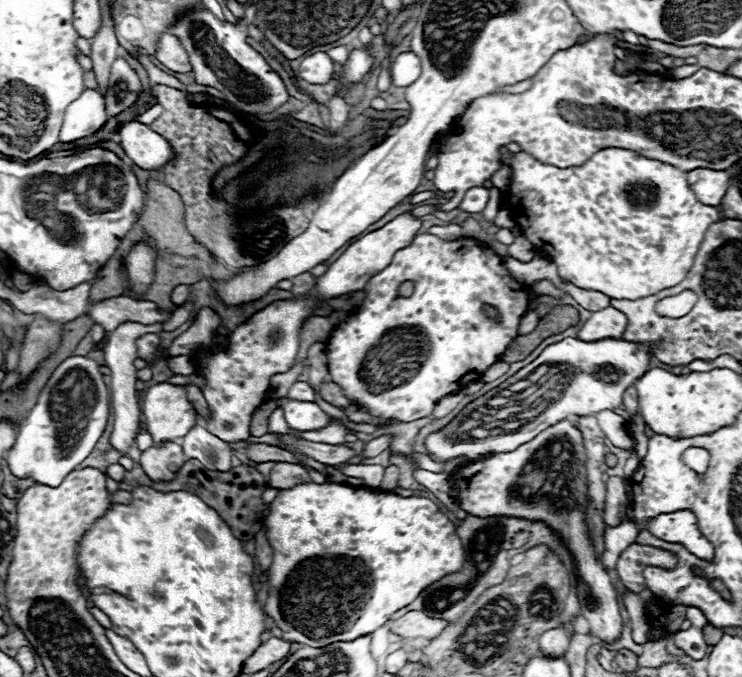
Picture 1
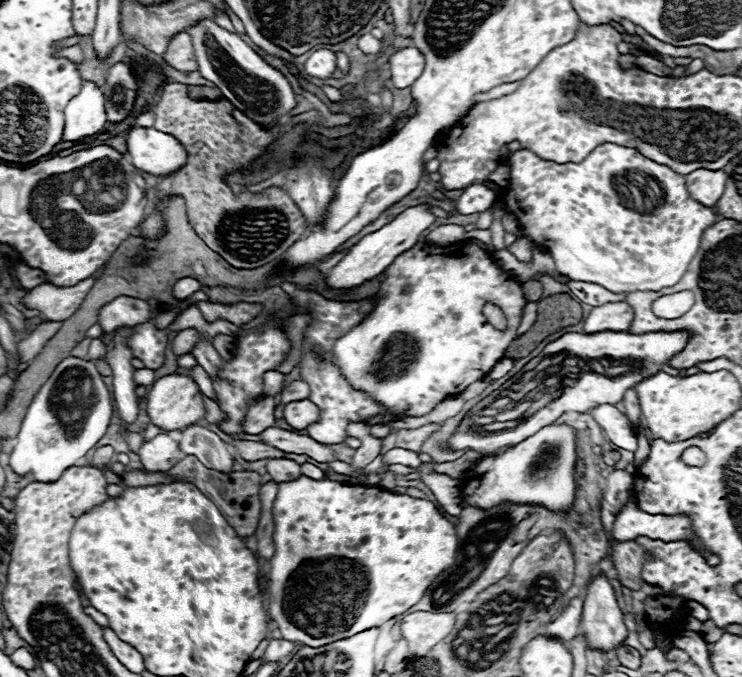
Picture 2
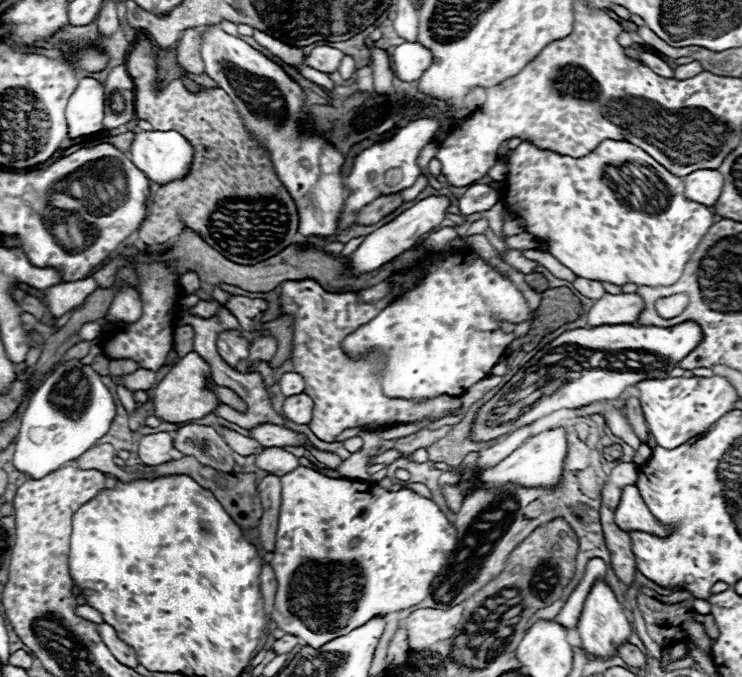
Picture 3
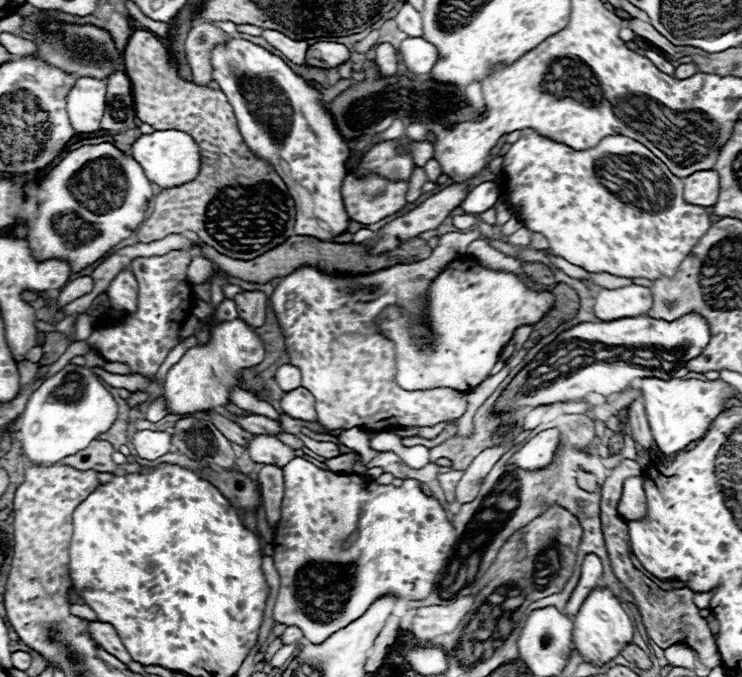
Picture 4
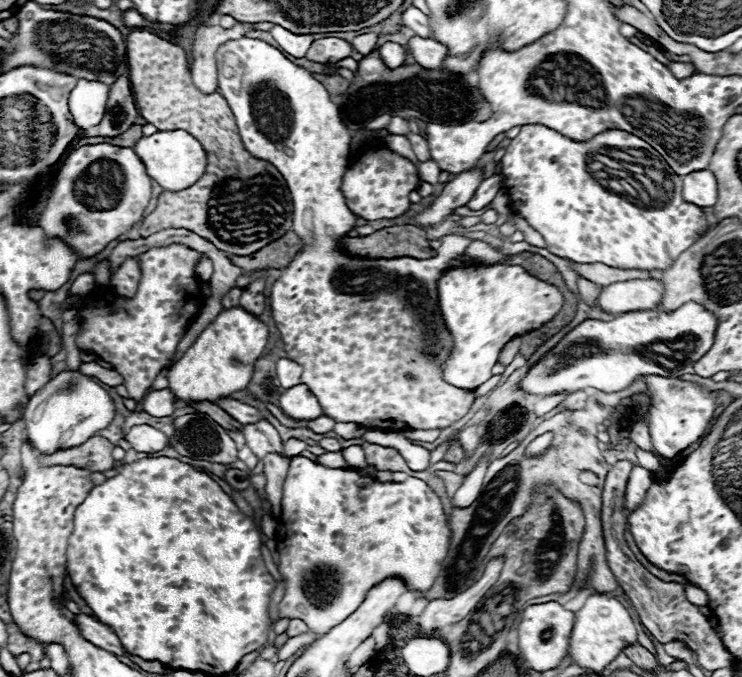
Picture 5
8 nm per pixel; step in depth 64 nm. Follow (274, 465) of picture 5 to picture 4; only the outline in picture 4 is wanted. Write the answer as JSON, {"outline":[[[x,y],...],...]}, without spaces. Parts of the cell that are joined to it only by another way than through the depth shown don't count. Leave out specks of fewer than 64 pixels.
{"outline":[[[262,466],[258,474],[258,484],[260,484],[260,494],[264,502],[264,512],[266,512],[266,522],[276,528],[280,520],[280,502],[284,496],[284,478],[282,470],[278,466]]]}

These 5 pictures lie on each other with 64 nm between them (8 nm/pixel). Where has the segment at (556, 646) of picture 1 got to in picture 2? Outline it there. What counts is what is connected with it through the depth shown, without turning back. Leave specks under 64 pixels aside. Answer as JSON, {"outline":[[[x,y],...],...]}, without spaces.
{"outline":[[[582,596],[572,600],[572,604],[564,608],[564,612],[558,616],[558,620],[554,620],[554,624],[548,624],[544,628],[544,634],[568,644],[574,636],[578,636],[580,616],[582,616]]]}

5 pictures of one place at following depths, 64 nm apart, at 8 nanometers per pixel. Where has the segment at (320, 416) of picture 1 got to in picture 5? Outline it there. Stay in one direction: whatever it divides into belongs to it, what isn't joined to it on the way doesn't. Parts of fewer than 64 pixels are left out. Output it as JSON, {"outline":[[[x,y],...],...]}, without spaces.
{"outline":[[[304,384],[286,390],[280,396],[280,408],[286,416],[296,420],[314,420],[322,414],[318,398]]]}

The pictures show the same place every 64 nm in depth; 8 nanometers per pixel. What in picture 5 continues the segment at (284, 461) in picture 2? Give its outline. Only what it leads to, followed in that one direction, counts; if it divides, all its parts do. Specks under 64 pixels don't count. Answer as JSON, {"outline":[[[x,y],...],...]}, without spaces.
{"outline":[[[260,420],[256,426],[244,426],[242,436],[246,438],[246,444],[254,452],[258,460],[262,460],[266,454],[276,452],[280,456],[284,454],[284,444],[276,432],[276,428],[268,420]]]}

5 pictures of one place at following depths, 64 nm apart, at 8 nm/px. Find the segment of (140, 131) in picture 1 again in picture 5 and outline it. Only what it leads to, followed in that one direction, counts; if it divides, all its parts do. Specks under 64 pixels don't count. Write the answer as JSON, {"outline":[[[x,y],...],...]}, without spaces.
{"outline":[[[160,130],[152,136],[142,136],[134,146],[136,156],[146,166],[146,174],[164,190],[182,190],[194,184],[206,168],[206,152],[200,142],[184,130]]]}

